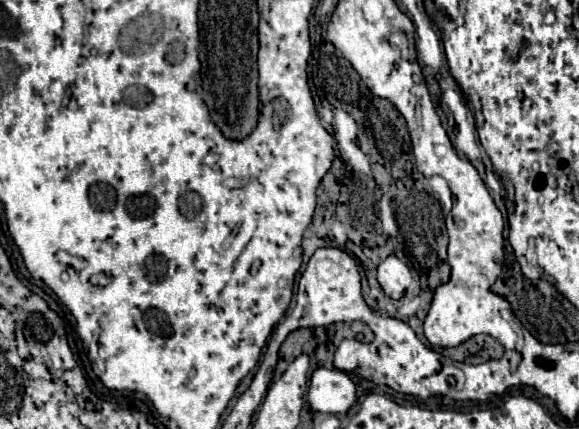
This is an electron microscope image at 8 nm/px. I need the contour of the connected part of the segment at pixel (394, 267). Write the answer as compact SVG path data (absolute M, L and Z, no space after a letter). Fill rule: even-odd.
M392 254L378 266L378 282L386 296L398 300L404 294L404 290L410 286L412 274L408 266Z

